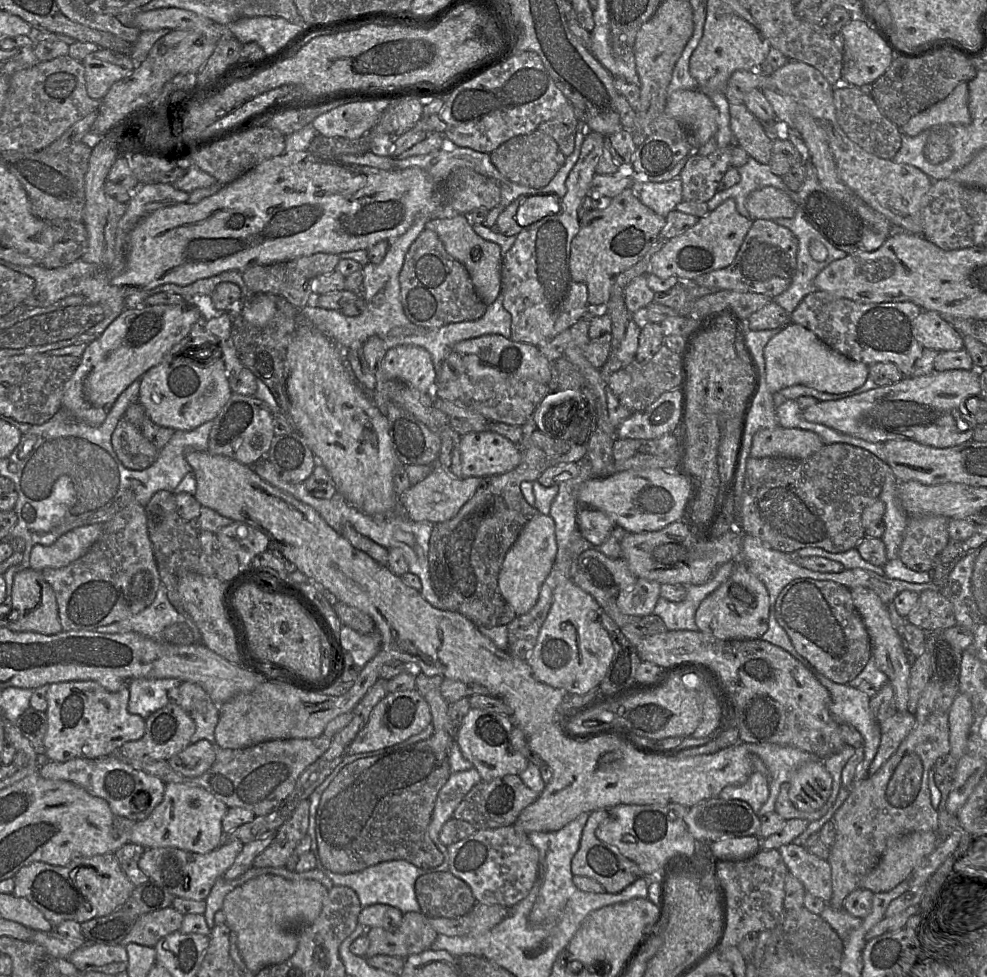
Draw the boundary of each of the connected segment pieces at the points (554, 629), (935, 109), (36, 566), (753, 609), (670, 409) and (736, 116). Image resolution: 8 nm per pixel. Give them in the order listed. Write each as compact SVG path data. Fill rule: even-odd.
M571 579L556 587L548 615L526 659L538 681L578 695L599 686L614 654L611 639L599 621L599 614L597 601Z
M960 83L944 100L913 116L901 127L901 132L914 137L937 125L970 124L971 115L968 108L968 98L968 84Z
M104 523L81 526L64 533L49 546L35 545L30 553L30 569L41 572L69 565L89 550L103 529Z
M743 560L735 562L733 574L701 601L695 623L699 631L720 640L757 640L770 626L770 596L766 587L748 570Z
M678 389L662 394L645 410L632 413L616 429L620 439L651 440L678 430L681 411L681 392Z
M730 104L730 126L734 143L760 164L769 164L773 138L765 124L760 122L742 104Z

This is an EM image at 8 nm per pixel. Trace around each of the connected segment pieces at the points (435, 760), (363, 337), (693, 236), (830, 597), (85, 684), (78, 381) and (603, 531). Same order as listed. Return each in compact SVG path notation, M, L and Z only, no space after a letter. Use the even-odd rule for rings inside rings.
M416 672L416 690L430 707L434 726L432 736L392 753L361 758L346 765L323 792L316 813L315 833L322 864L328 870L349 874L391 860L406 860L418 868L442 864L443 855L430 838L428 827L438 793L451 774L449 755L457 734L447 714L449 704L440 692L443 680L440 675L427 676Z
M417 217L404 234L390 242L388 251L380 264L371 263L368 251L365 249L339 253L341 259L354 259L363 266L364 279L360 295L365 301L364 312L357 317L347 317L341 311L305 306L295 317L296 328L297 326L312 326L332 339L343 350L362 348L371 336L381 338L387 350L401 345L422 347L431 355L436 377L440 375L442 363L456 343L492 334L510 339L512 319L503 306L502 294L499 294L497 299L487 306L485 314L475 321L451 323L440 328L427 329L413 324L406 317L400 300L399 274L407 251L430 219L430 217Z
M727 199L684 233L667 240L651 257L649 272L660 278L675 276L680 282L694 282L701 275L725 268L734 261L753 221L738 212L735 200Z
M814 579L795 580L781 592L777 601L776 615L779 624L786 631L801 657L836 684L851 686L872 659L871 642L865 624L854 605L851 590L843 585Z
M70 681L70 682L55 683L51 684L48 688L47 702L48 702L48 708L45 713L47 715L48 727L44 737L44 746L45 746L45 756L48 761L67 762L76 758L97 759L109 756L113 753L116 753L123 744L130 741L137 741L141 739L145 734L145 720L139 715L129 713L127 710L129 702L128 688L122 688L117 692L109 692L94 681Z
M195 301L125 308L101 335L87 344L79 366L66 383L62 397L62 408L75 419L89 425L102 424L119 395L135 380L140 379L150 368L159 364L164 355L188 335L192 325L200 316L201 312Z
M579 506L576 522L582 536L593 546L603 544L616 526L603 511Z

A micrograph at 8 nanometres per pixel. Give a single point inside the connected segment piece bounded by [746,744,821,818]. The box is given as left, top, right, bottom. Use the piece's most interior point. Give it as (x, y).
(781, 761)

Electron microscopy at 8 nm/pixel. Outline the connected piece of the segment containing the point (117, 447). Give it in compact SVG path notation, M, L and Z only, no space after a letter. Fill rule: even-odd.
M121 418L112 435L111 445L119 461L128 469L144 470L157 458L159 451L129 421Z

